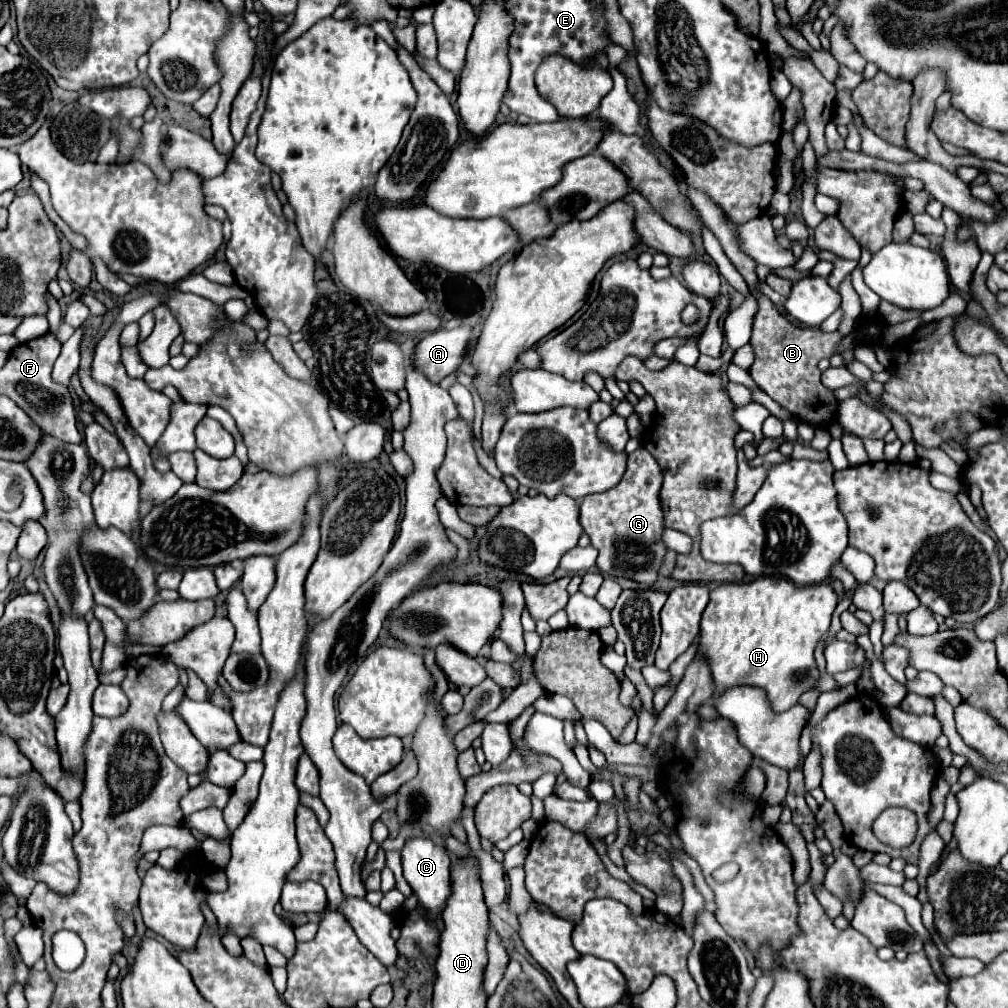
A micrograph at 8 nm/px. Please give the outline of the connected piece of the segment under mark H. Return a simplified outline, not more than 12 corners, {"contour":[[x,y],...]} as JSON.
{"contour":[[785,576],[723,582],[701,618],[715,694],[773,710],[819,678],[839,598]]}

